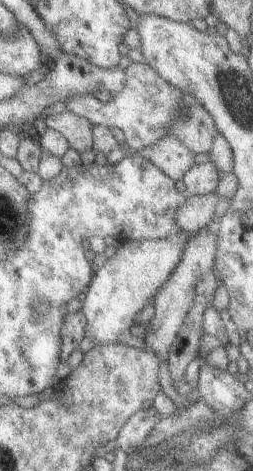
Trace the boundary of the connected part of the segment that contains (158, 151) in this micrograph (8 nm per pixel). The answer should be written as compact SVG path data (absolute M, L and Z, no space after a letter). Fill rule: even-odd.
M168 136L138 153L175 182L182 180L183 175L195 164L195 154L177 139Z

